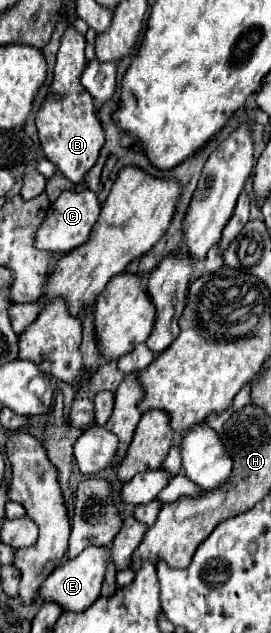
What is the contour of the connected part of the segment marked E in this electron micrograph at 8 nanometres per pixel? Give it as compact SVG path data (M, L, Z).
M85 548L77 558L67 560L63 566L57 566L53 574L49 574L45 584L41 584L39 588L39 598L47 604L49 602L59 604L63 610L69 612L85 612L101 592L101 582L109 556L111 556L109 548Z

